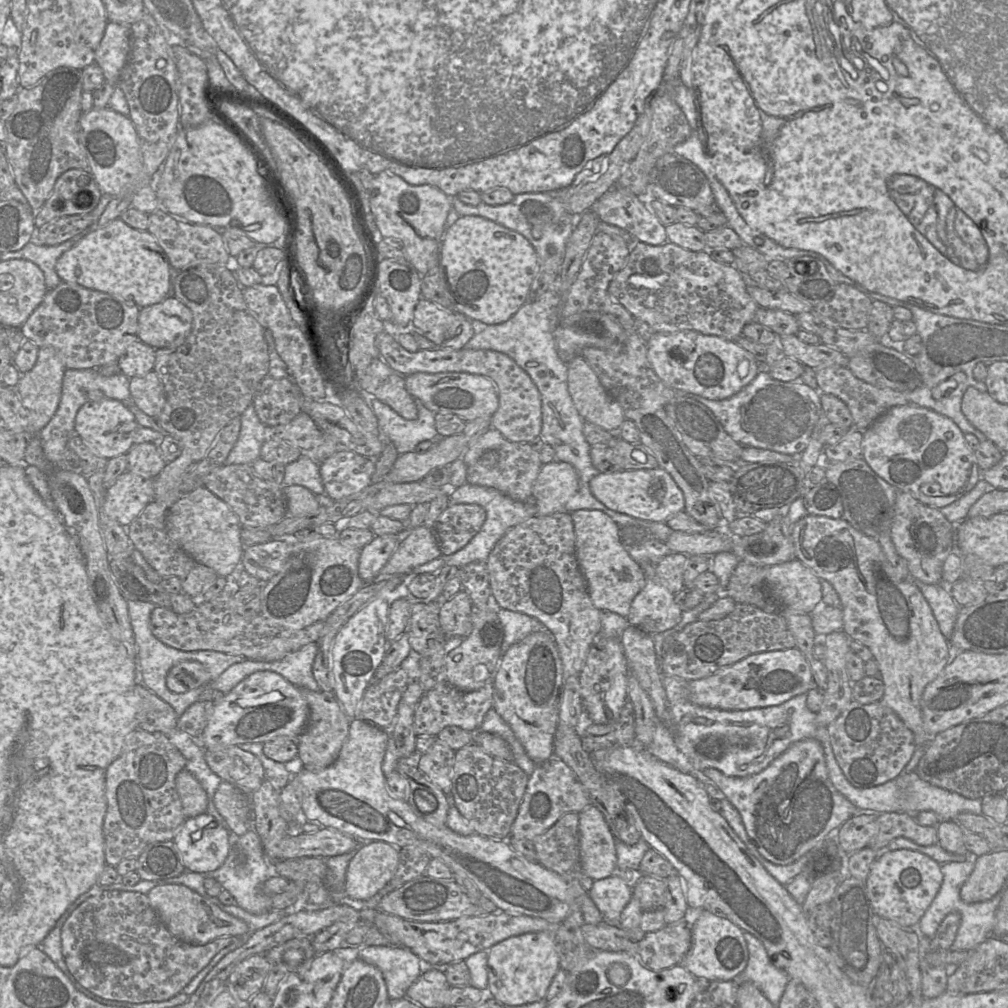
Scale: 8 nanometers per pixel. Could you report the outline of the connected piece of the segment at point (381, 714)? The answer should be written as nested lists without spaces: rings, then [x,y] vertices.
[[[412,650],[410,657],[399,668],[372,682],[357,707],[356,718],[381,729],[388,728],[396,716],[404,692],[413,681],[419,681],[419,660],[418,653]]]

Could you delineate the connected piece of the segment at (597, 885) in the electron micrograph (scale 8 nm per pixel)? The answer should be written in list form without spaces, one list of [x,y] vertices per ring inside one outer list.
[[[619,875],[594,881],[587,892],[608,925],[618,925],[622,911],[632,898],[632,887]]]

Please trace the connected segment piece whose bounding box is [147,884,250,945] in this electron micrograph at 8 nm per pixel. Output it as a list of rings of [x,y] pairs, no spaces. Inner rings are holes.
[[[159,885],[148,893],[151,907],[160,917],[169,932],[182,942],[204,945],[224,936],[247,936],[247,924],[222,910],[222,903],[216,897],[201,896],[184,885]]]

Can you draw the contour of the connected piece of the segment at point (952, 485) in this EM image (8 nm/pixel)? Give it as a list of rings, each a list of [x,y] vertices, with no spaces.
[[[910,403],[890,408],[864,430],[861,450],[862,458],[871,469],[897,491],[907,492],[923,504],[938,509],[958,500],[981,479],[982,470],[974,450],[966,443],[962,430],[950,418]]]

